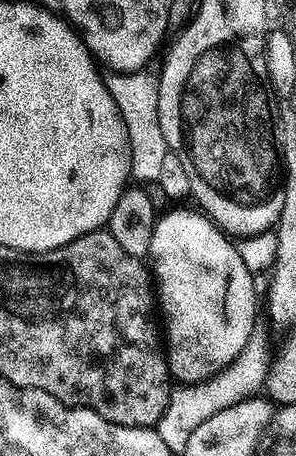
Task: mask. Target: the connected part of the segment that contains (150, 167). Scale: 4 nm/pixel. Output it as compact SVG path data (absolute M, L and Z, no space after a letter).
M146 70L111 73L105 79L108 93L125 121L125 129L129 137L129 149L131 150L130 178L143 185L159 178L161 164L163 164L168 151L165 133L161 133L161 121L157 113L159 84L154 74L147 74Z

